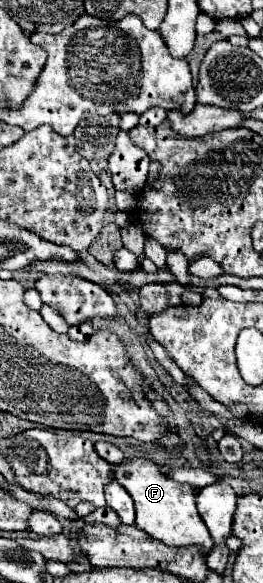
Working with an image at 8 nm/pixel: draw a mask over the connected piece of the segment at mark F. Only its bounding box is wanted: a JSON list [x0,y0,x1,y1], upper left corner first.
[114,455,212,553]

